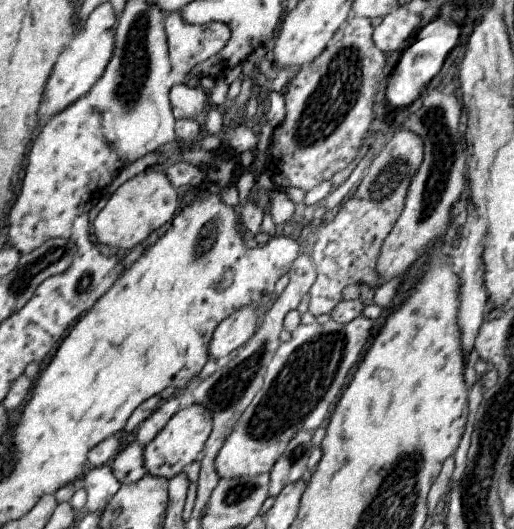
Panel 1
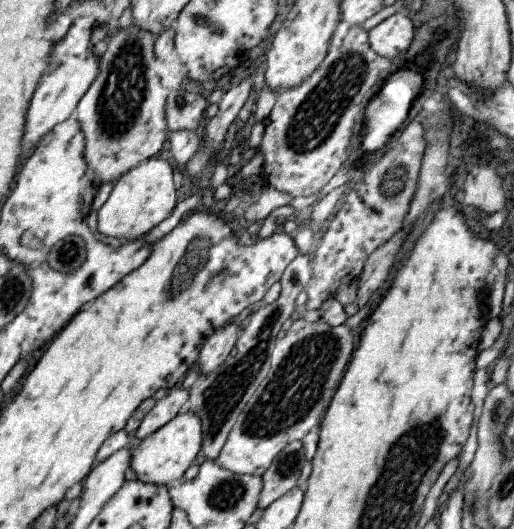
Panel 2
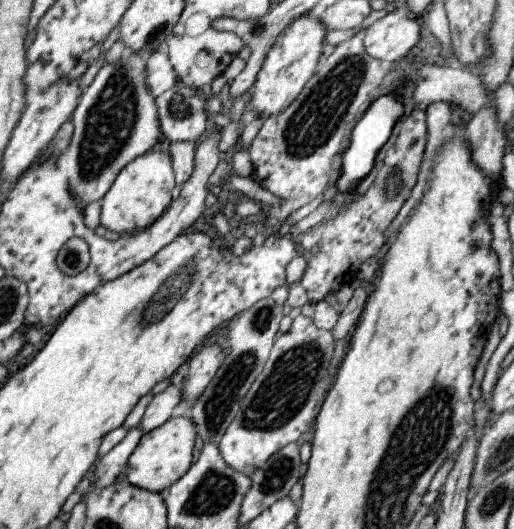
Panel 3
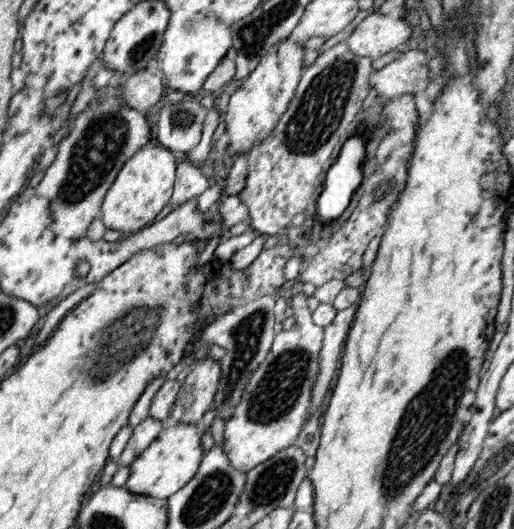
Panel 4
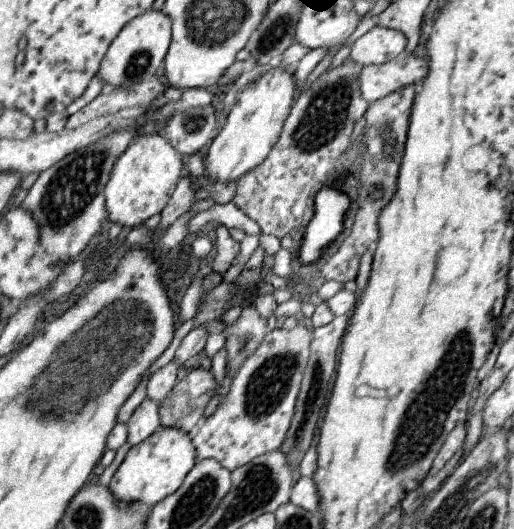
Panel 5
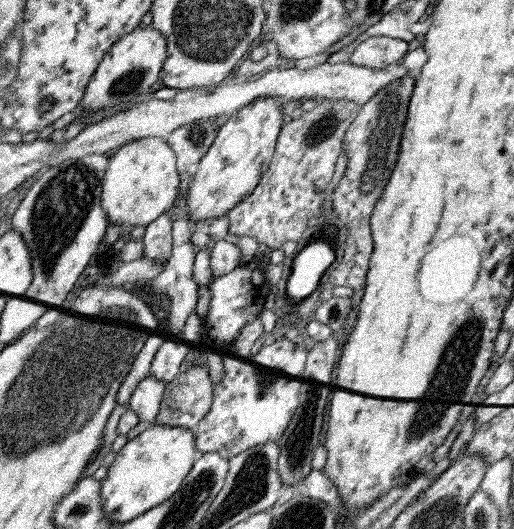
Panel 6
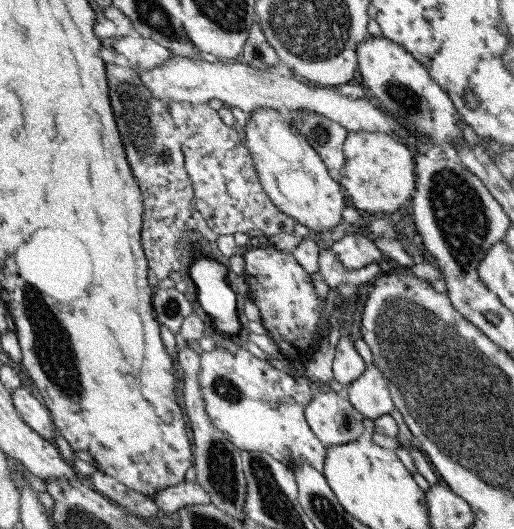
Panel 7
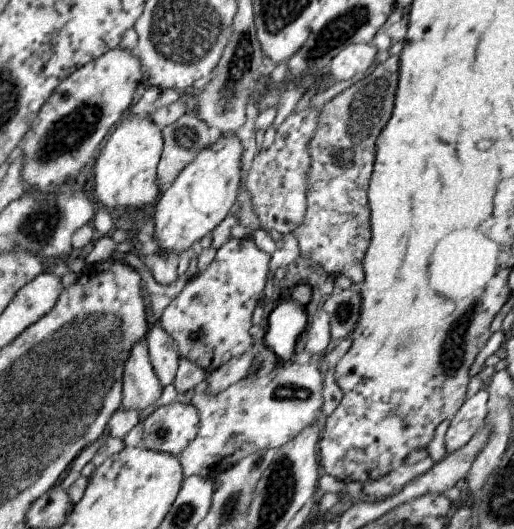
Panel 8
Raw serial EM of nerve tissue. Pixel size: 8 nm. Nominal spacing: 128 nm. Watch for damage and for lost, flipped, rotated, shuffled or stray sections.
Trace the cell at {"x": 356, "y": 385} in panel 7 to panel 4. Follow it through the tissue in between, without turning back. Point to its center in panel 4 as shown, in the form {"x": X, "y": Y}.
{"x": 142, "y": 436}

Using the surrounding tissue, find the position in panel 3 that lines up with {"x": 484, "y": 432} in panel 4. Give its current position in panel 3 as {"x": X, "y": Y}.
{"x": 479, "y": 439}

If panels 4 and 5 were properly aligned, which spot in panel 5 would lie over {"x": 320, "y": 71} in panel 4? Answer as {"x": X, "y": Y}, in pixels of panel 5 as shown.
{"x": 326, "y": 73}

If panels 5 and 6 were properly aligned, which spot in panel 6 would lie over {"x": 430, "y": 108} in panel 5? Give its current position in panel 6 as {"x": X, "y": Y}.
{"x": 429, "y": 112}

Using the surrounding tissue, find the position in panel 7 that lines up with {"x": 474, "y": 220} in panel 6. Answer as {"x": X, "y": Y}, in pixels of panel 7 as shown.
{"x": 38, "y": 214}

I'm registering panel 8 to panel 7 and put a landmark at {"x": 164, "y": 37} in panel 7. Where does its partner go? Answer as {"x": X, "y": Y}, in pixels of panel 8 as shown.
{"x": 349, "y": 37}

